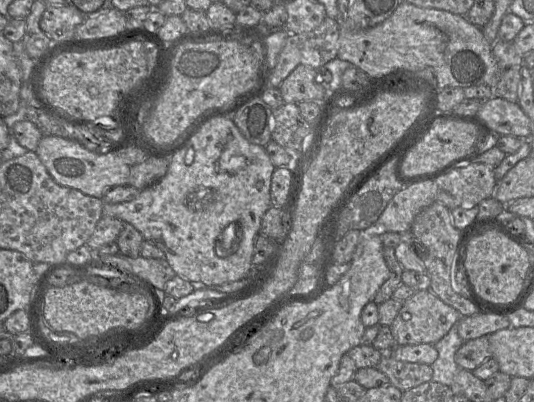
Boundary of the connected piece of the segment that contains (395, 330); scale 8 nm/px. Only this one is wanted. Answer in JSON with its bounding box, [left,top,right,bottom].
[390,289,467,345]

